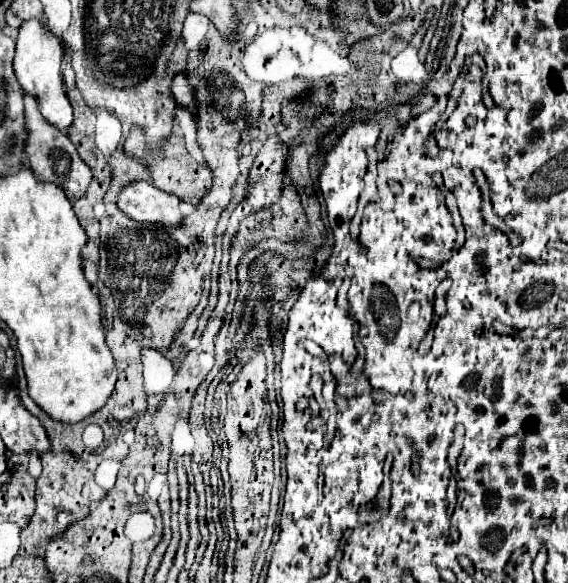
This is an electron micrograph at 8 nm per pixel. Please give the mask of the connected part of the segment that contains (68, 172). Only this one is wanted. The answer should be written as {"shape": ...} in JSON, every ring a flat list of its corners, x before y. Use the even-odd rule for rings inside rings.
{"shape":[[23,93,23,101,25,101,25,131,29,131,29,137,25,141,25,163,35,171,37,177,41,177,41,181,51,181,57,183,65,189,67,197,71,201,77,201,83,191,85,185,89,185,93,181,93,171,89,171,89,165,85,165,85,161,81,161,75,145,69,141,67,133,61,133,55,125,49,125,39,109,37,109,37,101,33,101,33,97,29,97,29,93]]}

